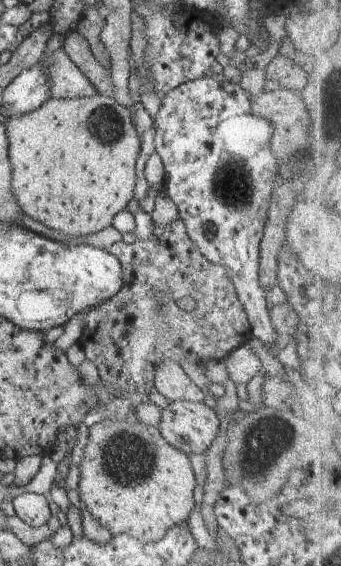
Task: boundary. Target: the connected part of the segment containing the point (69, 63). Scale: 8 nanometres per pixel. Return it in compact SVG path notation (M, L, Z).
M64 48L54 50L39 65L44 68L48 80L49 98L91 97L98 93Z

